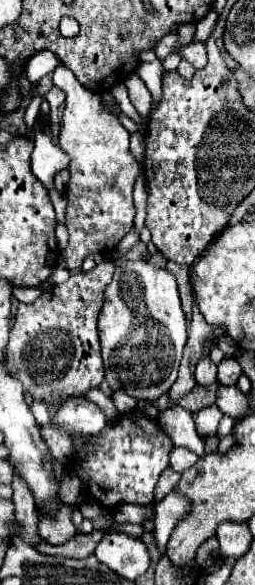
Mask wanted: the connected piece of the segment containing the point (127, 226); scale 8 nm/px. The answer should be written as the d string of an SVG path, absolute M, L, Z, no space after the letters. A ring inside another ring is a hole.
M59 63L54 71L54 85L66 93L66 107L62 113L58 137L60 137L60 147L70 155L70 181L66 187L66 199L68 199L66 229L70 233L70 241L64 251L64 257L68 269L72 271L72 269L80 269L82 261L90 253L106 251L106 249L112 251L122 241L122 237L132 229L134 215L136 215L136 207L132 201L132 187L136 177L140 175L140 163L130 153L130 133L122 127L118 115L108 113L104 109L99 93L86 89L62 63Z

